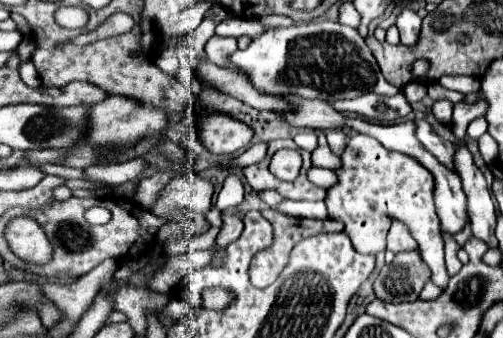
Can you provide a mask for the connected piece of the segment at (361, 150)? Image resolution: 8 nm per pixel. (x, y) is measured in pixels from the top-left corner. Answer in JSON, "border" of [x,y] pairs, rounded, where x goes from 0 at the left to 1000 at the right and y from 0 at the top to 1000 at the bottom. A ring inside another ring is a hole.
{"border":[[[708,393],[692,411],[688,447],[680,453],[680,488],[664,500],[672,541],[652,559],[648,612],[652,642],[684,660],[684,689],[692,689],[700,725],[716,749],[755,749],[767,743],[767,689],[779,654],[799,654],[815,695],[835,725],[835,760],[859,796],[859,831],[871,849],[891,843],[891,808],[883,784],[883,713],[875,701],[875,654],[863,624],[863,524],[843,488],[823,464],[771,447],[748,411]]]}

